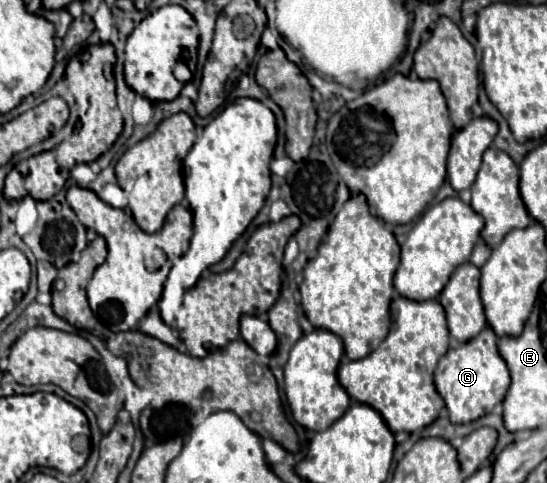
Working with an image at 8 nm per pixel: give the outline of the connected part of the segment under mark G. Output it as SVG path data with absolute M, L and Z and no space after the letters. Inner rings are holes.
M486 319L486 327L478 334L474 336L472 340L468 340L468 342L456 342L456 344L452 344L452 348L440 358L440 362L438 362L438 368L436 368L436 374L434 374L434 382L436 382L436 388L438 388L438 392L440 392L440 396L444 398L444 402L446 402L446 408L448 408L448 414L450 414L450 422L454 422L454 424L466 424L466 422L472 422L472 420L478 420L478 418L482 418L484 414L488 414L488 412L492 412L492 408L498 404L498 402L502 402L507 393L507 390L511 383L510 372L508 375L508 366L504 364L504 358L500 356L500 352L498 352L498 339L501 337L496 336L494 334L494 330L490 328L487 324Z

